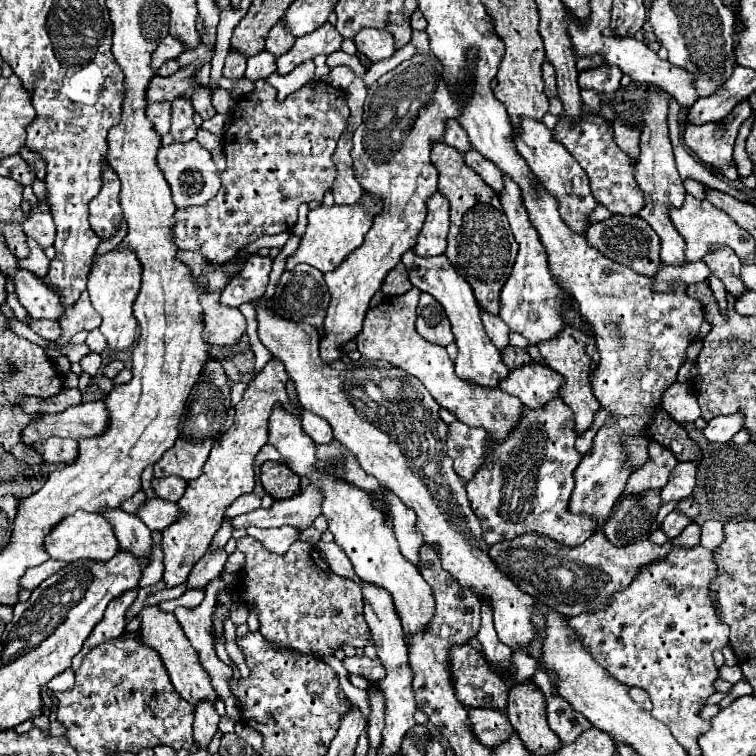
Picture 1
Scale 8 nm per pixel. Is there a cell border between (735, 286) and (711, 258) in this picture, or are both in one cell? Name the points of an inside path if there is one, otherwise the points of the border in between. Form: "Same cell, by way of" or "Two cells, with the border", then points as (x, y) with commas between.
Same cell, by way of (724, 274)

